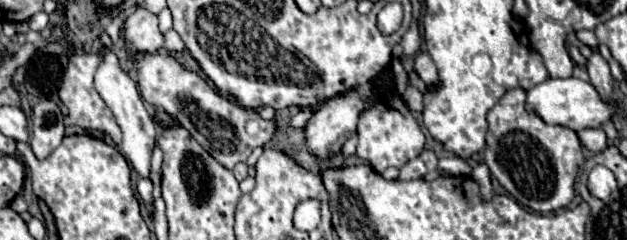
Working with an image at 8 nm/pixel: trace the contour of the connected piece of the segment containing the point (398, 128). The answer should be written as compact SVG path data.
M396 97L396 105L390 109L364 109L358 117L358 147L356 157L368 161L376 173L382 173L386 167L404 167L410 159L418 157L424 149L424 133L420 131L416 119L410 115L410 109Z

